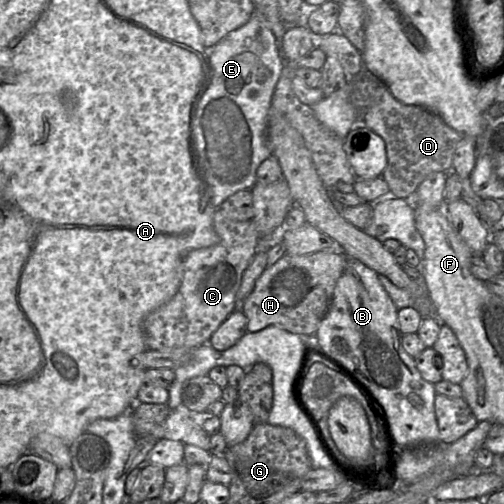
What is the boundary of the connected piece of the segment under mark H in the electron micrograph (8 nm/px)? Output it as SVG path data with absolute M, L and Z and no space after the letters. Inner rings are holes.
M341 250L319 251L309 255L285 254L273 266L266 268L242 305L241 310L247 317L247 331L257 332L268 326L277 326L303 337L314 337L329 309L336 282L344 273L346 263L347 256Z

